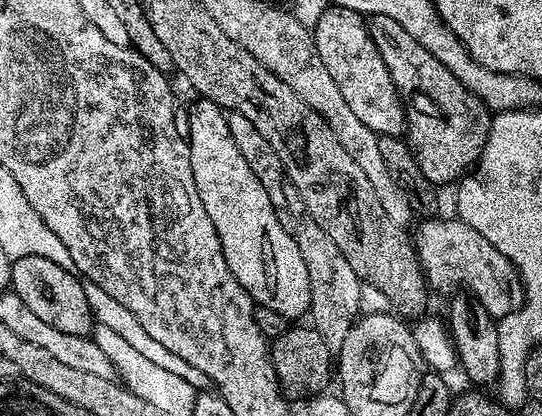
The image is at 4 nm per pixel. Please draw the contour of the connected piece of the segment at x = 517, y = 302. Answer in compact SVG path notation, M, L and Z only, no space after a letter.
M424 218L414 232L414 247L424 279L433 293L444 292L447 288L456 288L465 284L467 295L477 300L486 308L486 314L499 318L521 308L524 304L524 284L516 266L506 259L471 223L463 224L460 220L440 220L441 218Z

